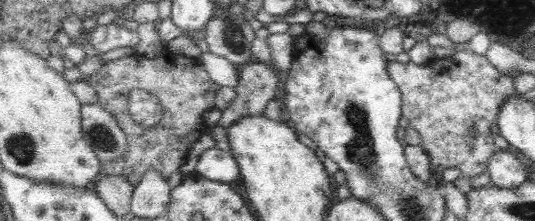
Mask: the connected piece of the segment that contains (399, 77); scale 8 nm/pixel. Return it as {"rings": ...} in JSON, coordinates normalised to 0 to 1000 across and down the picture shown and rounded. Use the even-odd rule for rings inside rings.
{"rings":[[[865,213],[841,258],[813,262],[800,294],[781,294],[759,262],[725,281],[725,321],[753,425],[751,507],[764,570],[791,624],[789,670],[809,747],[854,765],[865,801],[888,801],[912,765],[912,729],[929,688],[914,570],[927,552],[935,480],[953,425],[964,425],[957,353],[929,326],[905,253]]]}

